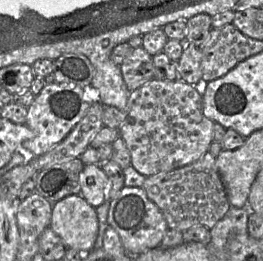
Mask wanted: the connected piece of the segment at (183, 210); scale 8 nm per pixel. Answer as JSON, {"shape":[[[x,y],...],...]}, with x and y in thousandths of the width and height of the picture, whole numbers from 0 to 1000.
{"shape":[[[798,582],[711,636],[559,678],[540,720],[616,812],[643,877],[684,889],[764,866],[802,881],[878,793],[821,605]]]}

